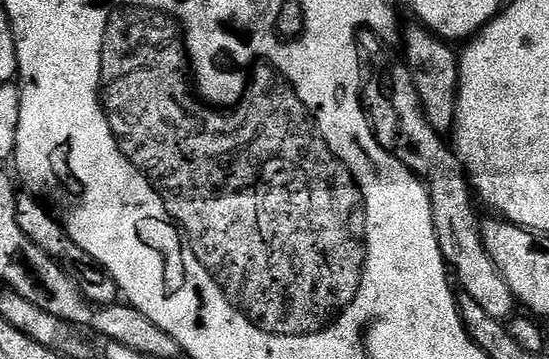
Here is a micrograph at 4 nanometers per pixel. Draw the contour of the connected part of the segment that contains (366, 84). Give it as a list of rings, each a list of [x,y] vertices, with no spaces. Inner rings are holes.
[[[370,33],[359,38],[362,60],[362,107],[377,141],[388,153],[394,154],[415,176],[426,184],[433,207],[433,227],[438,242],[437,254],[447,268],[454,270],[461,290],[473,297],[491,316],[506,321],[515,314],[516,300],[508,281],[496,267],[482,240],[480,215],[472,203],[474,195],[457,152],[444,143],[445,139],[432,129],[422,115],[411,71],[405,65],[394,67],[385,51],[383,40]]]

